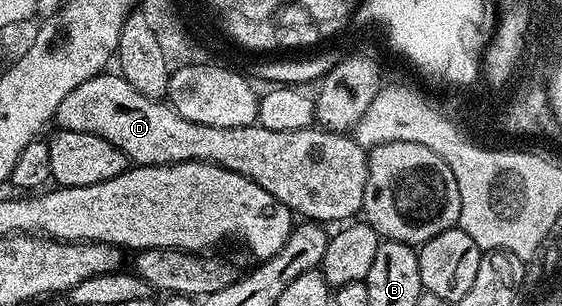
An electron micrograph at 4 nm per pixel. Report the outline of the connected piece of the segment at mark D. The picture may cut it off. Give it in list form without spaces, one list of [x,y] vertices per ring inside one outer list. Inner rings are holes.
[[[109,73],[97,74],[79,84],[75,92],[67,92],[67,96],[63,96],[55,115],[56,125],[60,129],[103,136],[107,144],[115,144],[115,148],[123,151],[130,163],[138,166],[170,166],[176,162],[210,162],[222,166],[259,184],[259,188],[271,192],[275,200],[305,220],[341,224],[356,219],[362,213],[363,192],[367,186],[367,150],[348,133],[324,128],[271,132],[271,128],[256,124],[239,128],[211,128],[207,124],[195,124],[179,116],[179,112],[168,101],[148,98],[133,88],[120,73]]]

